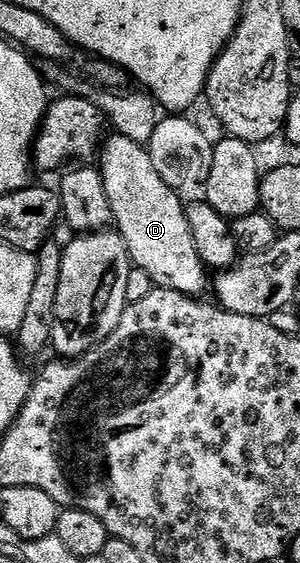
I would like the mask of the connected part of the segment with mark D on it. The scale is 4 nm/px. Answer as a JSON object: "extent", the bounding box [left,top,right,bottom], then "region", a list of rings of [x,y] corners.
{"extent":[98,133,210,296],"region":[[[117,133],[109,134],[100,148],[98,170],[106,185],[106,197],[110,197],[115,230],[119,231],[126,241],[133,264],[146,269],[146,273],[150,273],[152,280],[159,286],[169,287],[183,295],[203,296],[202,293],[207,287],[209,290],[210,275],[200,260],[198,245],[194,245],[194,233],[190,231],[185,200],[180,200],[178,191],[162,181],[154,167],[149,148],[143,143],[130,140],[129,137]]]}

